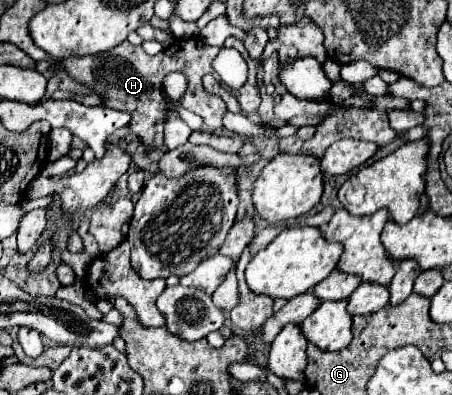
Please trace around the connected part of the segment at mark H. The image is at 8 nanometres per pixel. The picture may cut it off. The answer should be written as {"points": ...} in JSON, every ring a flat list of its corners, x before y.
{"points":[[183,38,175,40,171,46,167,46,157,56,147,56,141,46,131,46,129,42,119,44,111,52,99,54,99,56,73,56,71,60,63,60,65,70,79,82,93,88,93,92,99,92,99,96,107,96,109,108,131,112,131,124,129,130,135,132,143,144,153,144,155,148,163,146,163,126,165,126,165,108,169,112,170,107,165,104,165,98,161,94,161,82,169,72,181,70,189,78,189,90,174,105,199,114,205,124,211,128,223,128,222,118,225,112,225,104,221,98,211,96,203,88,203,76,213,74,211,62,219,54,217,46,207,46,199,38]]}

